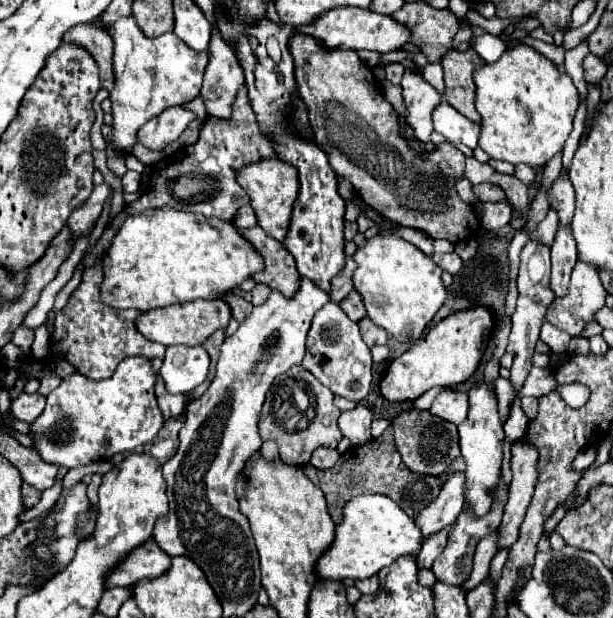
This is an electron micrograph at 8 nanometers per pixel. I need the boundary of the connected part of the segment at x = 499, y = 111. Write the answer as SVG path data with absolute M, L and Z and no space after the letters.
M527 45L509 47L499 61L485 63L473 71L475 81L475 109L481 115L481 133L479 147L491 157L499 161L509 161L513 165L525 163L533 169L545 167L545 163L563 151L563 143L573 129L573 117L579 107L577 89L567 73L561 73L557 65L553 65L547 57Z

